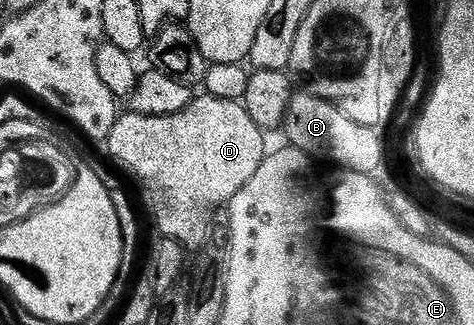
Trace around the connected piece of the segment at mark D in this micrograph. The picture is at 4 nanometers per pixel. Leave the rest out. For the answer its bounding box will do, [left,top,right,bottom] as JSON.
[104,95,268,251]

